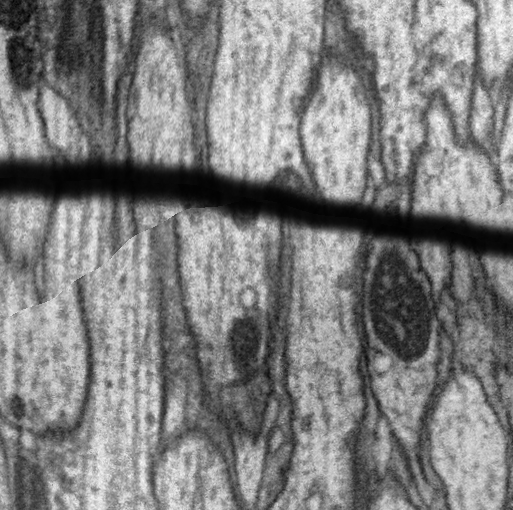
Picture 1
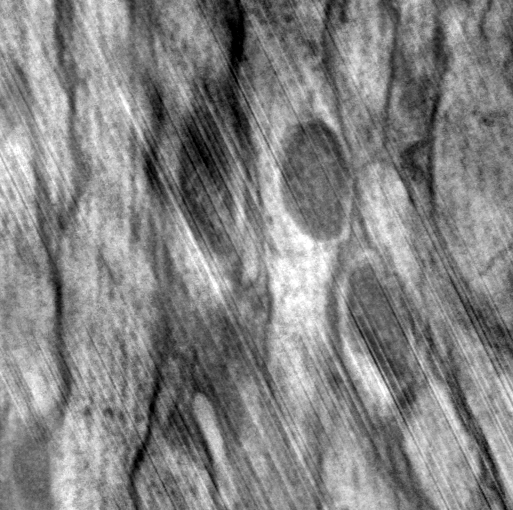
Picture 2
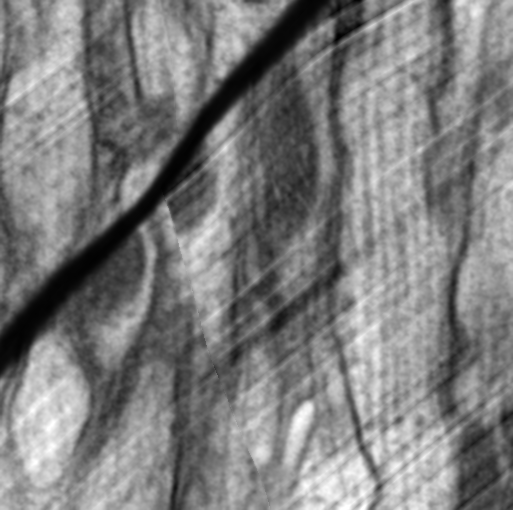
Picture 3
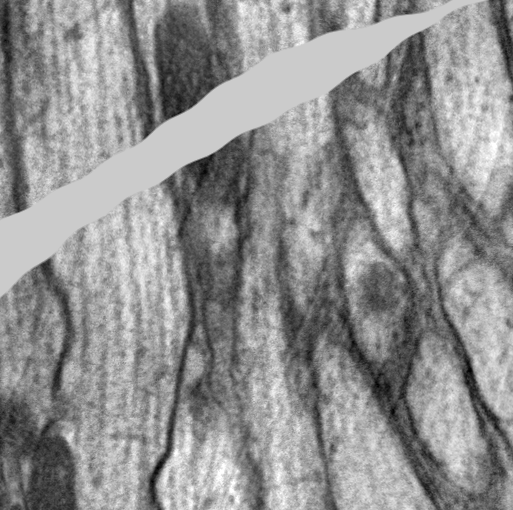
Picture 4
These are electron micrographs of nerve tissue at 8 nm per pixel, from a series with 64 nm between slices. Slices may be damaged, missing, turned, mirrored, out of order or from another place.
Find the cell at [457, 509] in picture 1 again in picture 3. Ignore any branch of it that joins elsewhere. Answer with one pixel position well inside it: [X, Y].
[55, 400]

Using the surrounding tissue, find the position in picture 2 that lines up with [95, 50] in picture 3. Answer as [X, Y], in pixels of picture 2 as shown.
[429, 52]

